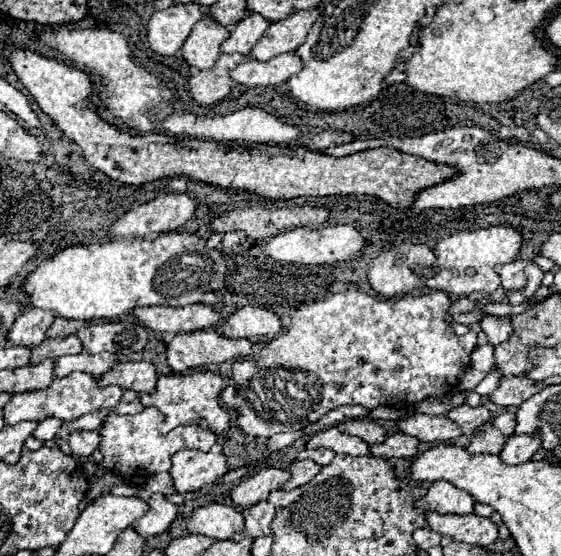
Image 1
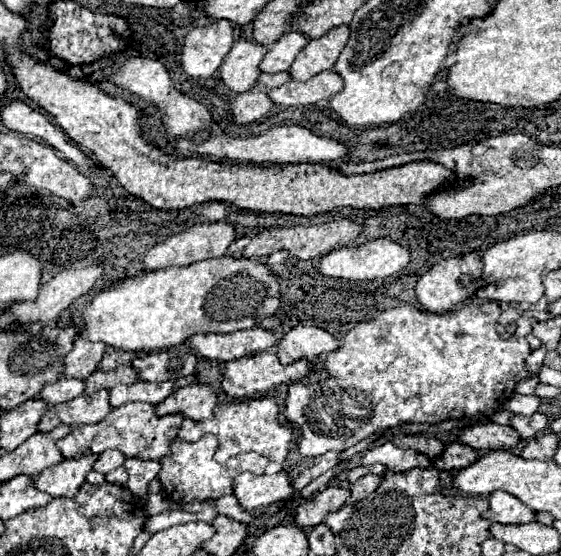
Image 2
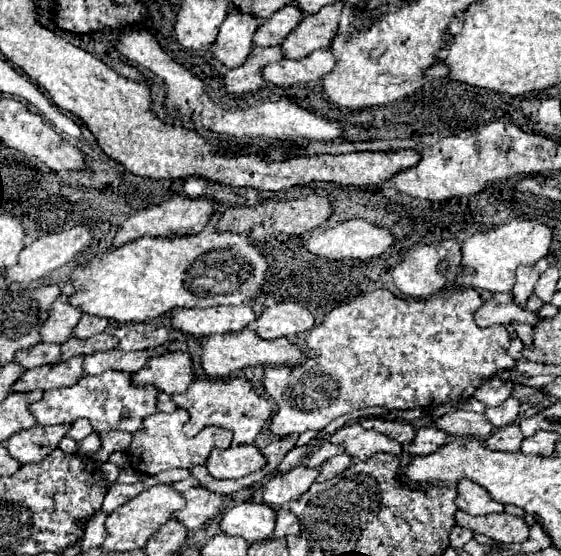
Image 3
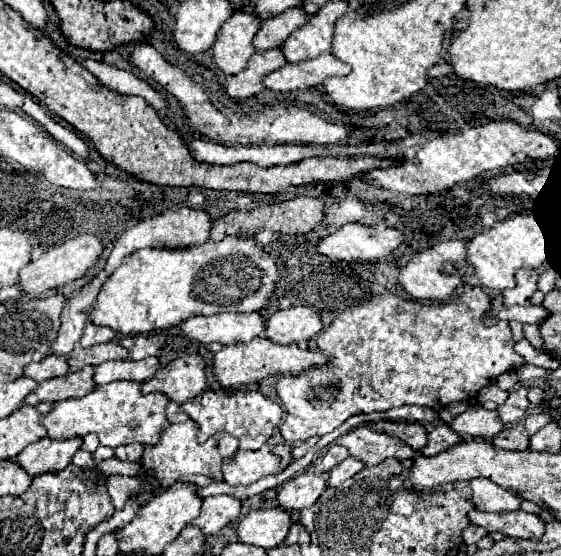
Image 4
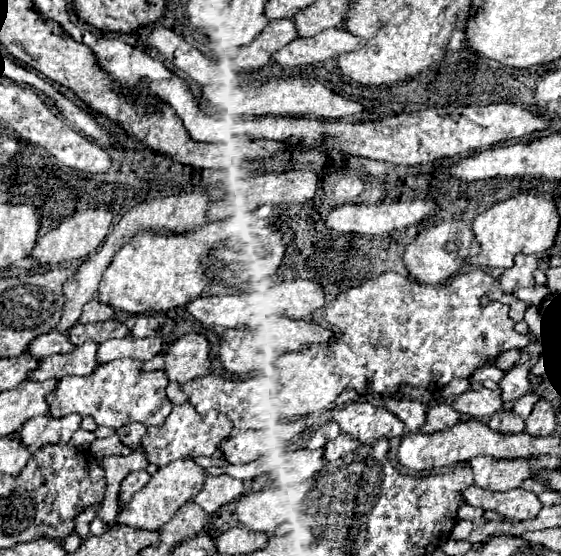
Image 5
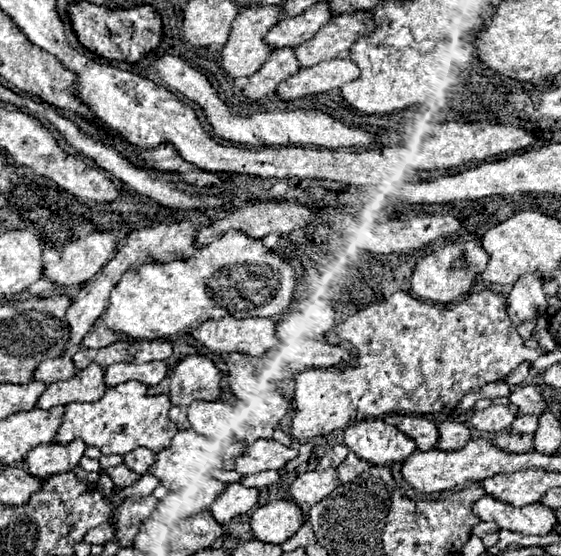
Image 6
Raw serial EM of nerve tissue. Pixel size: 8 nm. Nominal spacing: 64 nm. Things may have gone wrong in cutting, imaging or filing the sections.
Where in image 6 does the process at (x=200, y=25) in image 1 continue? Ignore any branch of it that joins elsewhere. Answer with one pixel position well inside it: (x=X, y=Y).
(x=245, y=53)

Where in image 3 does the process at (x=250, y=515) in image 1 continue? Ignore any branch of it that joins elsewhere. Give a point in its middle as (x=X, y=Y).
(x=287, y=523)

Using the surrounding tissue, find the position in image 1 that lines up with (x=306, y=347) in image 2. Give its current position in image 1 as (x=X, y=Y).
(x=258, y=327)

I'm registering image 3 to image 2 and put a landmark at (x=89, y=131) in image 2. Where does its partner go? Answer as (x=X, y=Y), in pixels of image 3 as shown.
(x=72, y=99)

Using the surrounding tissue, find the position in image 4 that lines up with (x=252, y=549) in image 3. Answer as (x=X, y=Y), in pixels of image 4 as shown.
(x=264, y=555)

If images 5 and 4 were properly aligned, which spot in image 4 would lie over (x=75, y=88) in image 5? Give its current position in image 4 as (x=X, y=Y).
(x=72, y=110)

